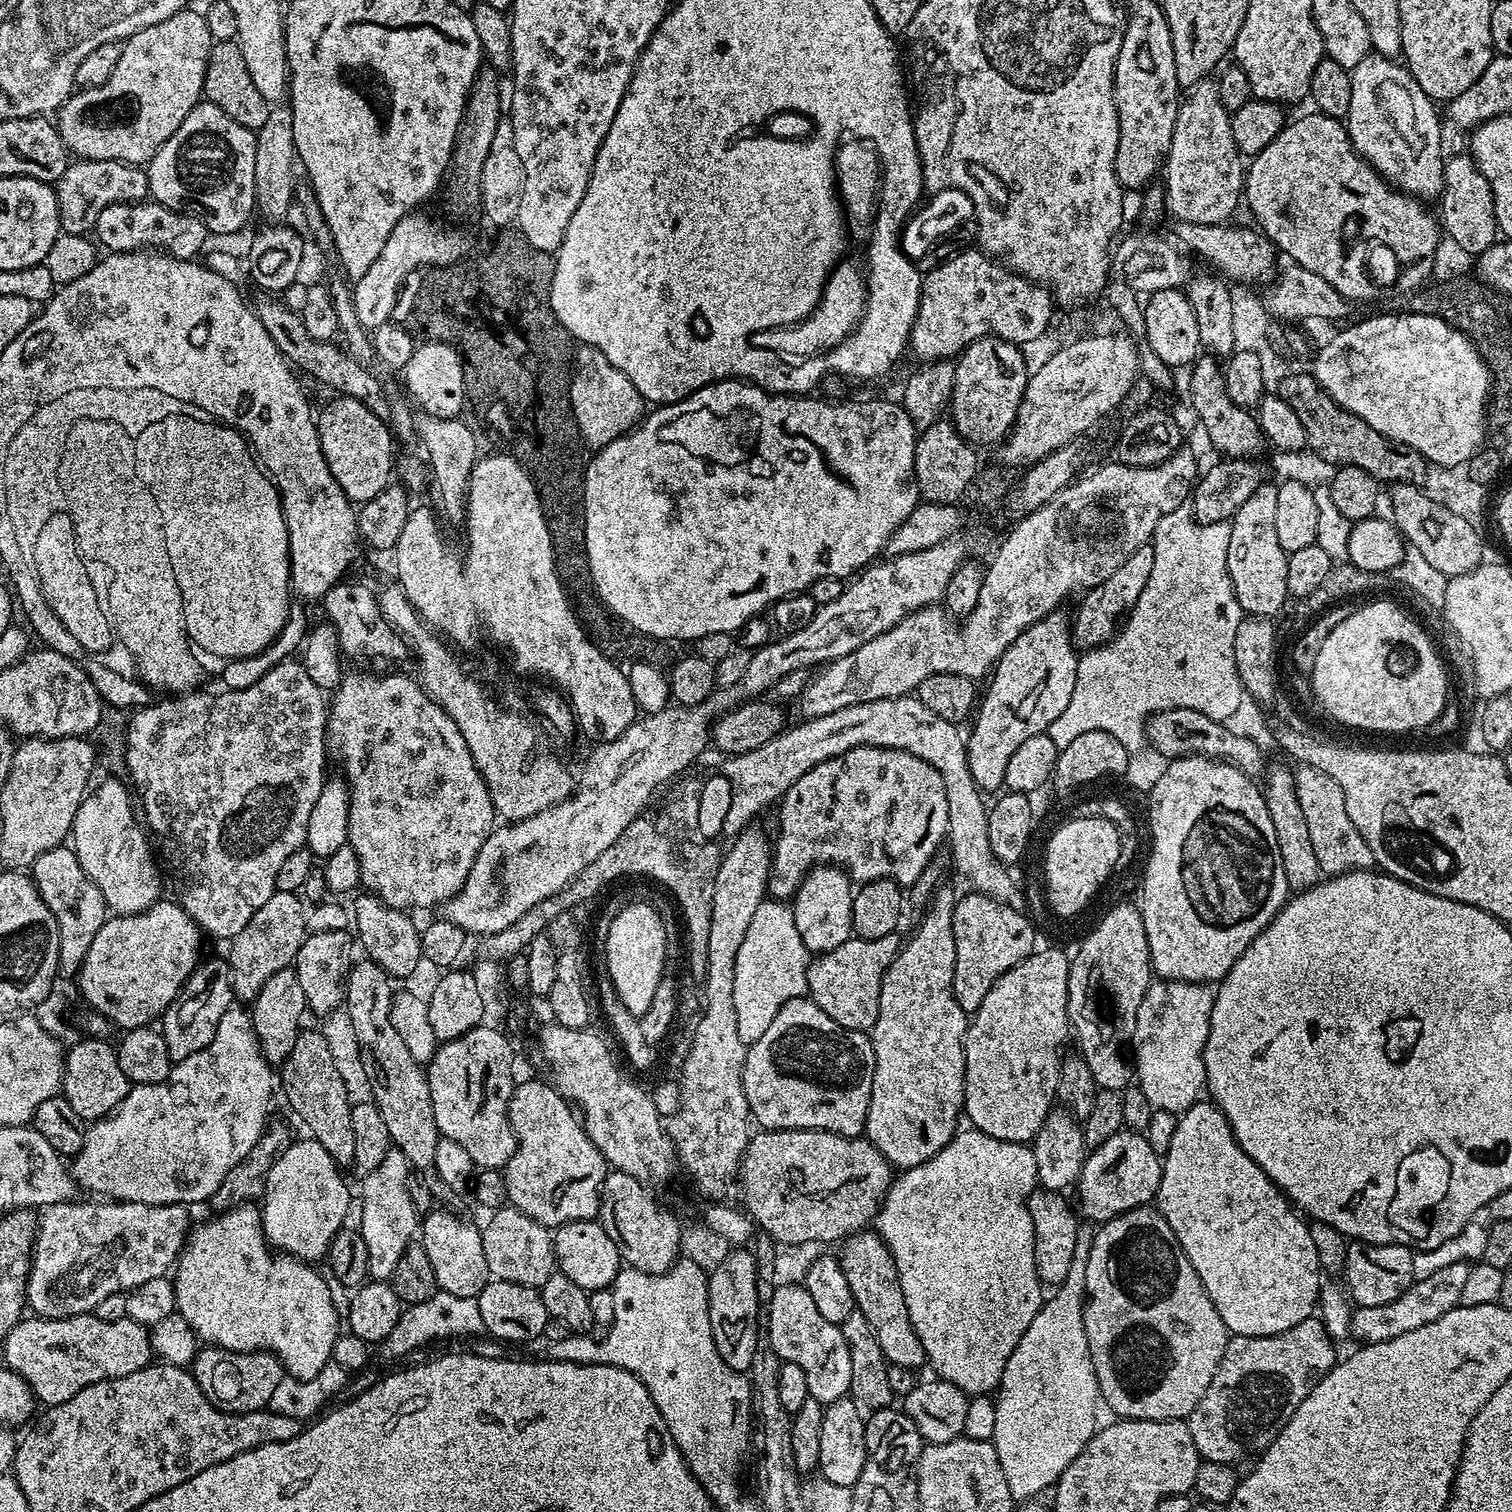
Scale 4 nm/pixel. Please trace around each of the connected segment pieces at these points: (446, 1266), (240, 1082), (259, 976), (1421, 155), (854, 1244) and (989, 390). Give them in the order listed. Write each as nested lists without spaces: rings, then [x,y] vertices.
[[[446,1208],[432,1209],[421,1221],[420,1243],[434,1267],[437,1287],[446,1293],[476,1299],[490,1279],[480,1228],[456,1215],[455,1211]]]
[[[233,1006],[222,1014],[222,1022],[218,1022],[218,1030],[210,1042],[198,1054],[190,1054],[190,1058],[182,1058],[173,1063],[170,1074],[162,1082],[157,1084],[138,1084],[129,1087],[126,1098],[116,1108],[115,1112],[104,1117],[103,1120],[97,1120],[85,1131],[84,1145],[77,1156],[71,1157],[70,1171],[72,1177],[76,1179],[77,1185],[88,1192],[97,1192],[97,1197],[111,1198],[116,1202],[127,1202],[129,1204],[182,1204],[193,1206],[211,1201],[212,1195],[222,1186],[226,1174],[254,1150],[254,1142],[258,1142],[260,1135],[264,1133],[266,1125],[269,1123],[268,1103],[272,1100],[272,1076],[274,1080],[274,1068],[266,1062],[266,1058],[260,1049],[260,1043],[256,1037],[256,1028],[252,1024],[252,1014],[247,1007]]]
[[[276,891],[262,905],[262,910],[258,910],[258,914],[254,914],[254,918],[242,926],[242,934],[227,945],[226,953],[232,975],[232,995],[237,1001],[255,1000],[258,990],[262,990],[270,974],[278,974],[278,970],[289,967],[295,961],[306,935],[305,915],[305,901],[297,893]]]
[[[1369,54],[1366,58],[1362,58],[1362,62],[1358,62],[1356,68],[1351,69],[1351,73],[1350,110],[1346,117],[1346,127],[1348,137],[1352,139],[1352,145],[1356,147],[1356,153],[1364,157],[1375,168],[1376,173],[1383,176],[1393,188],[1399,188],[1401,192],[1406,192],[1421,202],[1435,201],[1444,190],[1444,165],[1446,163],[1446,151],[1444,152],[1443,146],[1440,145],[1440,116],[1436,113],[1437,105],[1425,94],[1422,86],[1418,86],[1418,82],[1414,82],[1414,78],[1408,73],[1407,67],[1403,63],[1397,62],[1393,57]]]
[[[865,1230],[847,1237],[844,1246],[838,1252],[838,1259],[856,1299],[856,1311],[861,1312],[866,1321],[870,1322],[888,1364],[909,1370],[925,1367],[924,1347],[910,1322],[910,1310],[902,1294],[902,1282],[898,1278],[896,1263],[887,1242],[879,1232]]]
[[[984,337],[968,345],[957,357],[948,412],[952,424],[969,444],[999,443],[1011,431],[1030,375],[1021,352],[1019,345]]]

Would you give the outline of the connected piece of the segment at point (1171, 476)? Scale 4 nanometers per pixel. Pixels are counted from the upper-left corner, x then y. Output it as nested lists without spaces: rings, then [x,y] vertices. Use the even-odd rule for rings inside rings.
[[[1184,446],[1168,460],[1163,460],[1158,466],[1135,468],[1134,466],[1126,466],[1119,462],[1111,463],[1098,466],[1092,471],[1089,469],[1068,484],[1068,506],[1069,514],[1072,517],[1072,525],[1078,528],[1082,511],[1092,507],[1095,503],[1108,504],[1120,515],[1121,522],[1119,523],[1122,525],[1124,531],[1127,532],[1128,536],[1132,536],[1132,540],[1136,540],[1136,544],[1139,544],[1139,546],[1147,544],[1151,541],[1158,522],[1162,522],[1162,518],[1166,518],[1166,514],[1185,507],[1186,501],[1191,497],[1192,490],[1196,487],[1196,481],[1198,479],[1196,456],[1188,449],[1188,446]]]

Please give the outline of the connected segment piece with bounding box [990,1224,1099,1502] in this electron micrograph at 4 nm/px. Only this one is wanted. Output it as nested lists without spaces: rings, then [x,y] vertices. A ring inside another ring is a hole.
[[[1088,1224],[1080,1225],[1074,1244],[1073,1261],[1063,1282],[1045,1299],[1043,1307],[1035,1315],[1034,1321],[1019,1339],[1014,1353],[1007,1359],[1006,1370],[996,1391],[998,1398],[994,1406],[994,1420],[990,1438],[1001,1463],[1002,1474],[1010,1489],[1013,1501],[1026,1502],[1046,1488],[1051,1489],[1070,1464],[1094,1436],[1096,1424],[1096,1404],[1099,1401],[1097,1378],[1093,1374],[1093,1360],[1090,1358],[1089,1342],[1086,1341],[1084,1324],[1084,1296],[1086,1269],[1090,1249],[1093,1245],[1095,1229]]]

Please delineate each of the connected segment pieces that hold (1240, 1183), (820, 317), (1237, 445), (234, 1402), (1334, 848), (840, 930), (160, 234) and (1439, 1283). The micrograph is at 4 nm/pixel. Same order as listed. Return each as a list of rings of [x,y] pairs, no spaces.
[[[1197,1102],[1192,1108],[1186,1109],[1178,1116],[1169,1150],[1162,1157],[1164,1173],[1160,1179],[1160,1189],[1156,1192],[1154,1204],[1166,1218],[1166,1222],[1170,1222],[1170,1230],[1174,1230],[1186,1258],[1190,1258],[1190,1266],[1194,1266],[1198,1278],[1202,1278],[1202,1286],[1206,1286],[1206,1294],[1210,1294],[1229,1333],[1232,1336],[1273,1336],[1298,1326],[1298,1322],[1309,1319],[1317,1311],[1322,1283],[1320,1255],[1318,1250],[1314,1250],[1314,1238],[1310,1238],[1310,1227],[1305,1217],[1293,1207],[1288,1197],[1280,1191],[1279,1186],[1264,1173],[1262,1166],[1258,1166],[1258,1162],[1254,1162],[1254,1158],[1246,1154],[1246,1150],[1237,1142],[1232,1133],[1232,1127],[1229,1126],[1222,1110],[1217,1108],[1215,1103],[1204,1103]]]
[[[837,263],[828,274],[820,301],[806,319],[799,324],[786,324],[783,328],[753,331],[752,347],[765,348],[767,352],[775,352],[784,358],[807,358],[829,352],[856,331],[856,324],[864,317],[864,305],[867,303],[868,281],[865,273],[861,269],[859,272],[852,264]]]
[[[1204,354],[1191,365],[1192,377],[1188,380],[1188,396],[1192,399],[1192,408],[1198,419],[1208,431],[1208,440],[1220,451],[1224,458],[1256,458],[1260,447],[1265,447],[1264,434],[1260,430],[1260,421],[1249,409],[1235,404],[1226,394],[1224,369],[1221,361],[1211,354]]]
[[[215,1346],[201,1347],[190,1363],[190,1371],[202,1394],[223,1412],[253,1412],[268,1408],[280,1383],[286,1380],[284,1365],[272,1352],[235,1352]]]
[[[1300,764],[1294,773],[1298,802],[1306,816],[1311,845],[1314,846],[1322,872],[1328,876],[1341,876],[1343,872],[1371,869],[1376,859],[1374,854],[1370,854],[1370,846],[1366,846],[1362,834],[1358,834],[1358,826],[1350,822],[1350,814],[1346,814],[1346,798],[1342,798],[1342,786],[1338,786],[1330,774],[1309,764]]]
[[[821,864],[804,877],[790,907],[794,914],[794,926],[798,926],[798,934],[809,953],[829,952],[834,950],[834,946],[842,946],[842,942],[853,939],[853,895],[853,881],[848,879],[847,872],[842,868]]]
[[[151,198],[142,200],[139,204],[106,206],[102,214],[98,214],[94,236],[99,247],[108,248],[104,250],[109,253],[159,250],[179,260],[196,260],[199,252],[205,251],[204,243],[210,240],[208,227],[201,220],[185,212],[175,212],[173,208],[162,206]]]
[[[1454,1262],[1425,1280],[1417,1280],[1400,1298],[1384,1306],[1360,1306],[1352,1314],[1351,1335],[1360,1339],[1361,1345],[1390,1342],[1390,1338],[1398,1338],[1398,1334],[1410,1334],[1410,1330],[1418,1330],[1418,1326],[1426,1326],[1426,1322],[1434,1322],[1434,1318],[1442,1318],[1450,1310],[1461,1307],[1462,1290],[1465,1289],[1466,1278],[1471,1267],[1465,1262]]]

